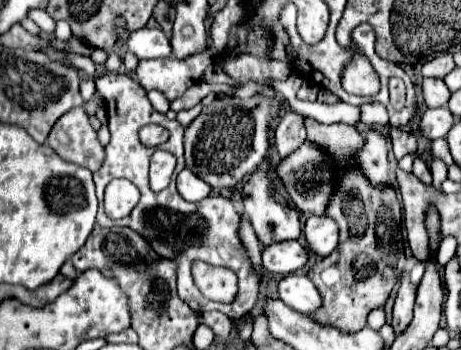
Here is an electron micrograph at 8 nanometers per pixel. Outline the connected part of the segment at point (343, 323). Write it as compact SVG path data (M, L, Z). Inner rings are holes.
M304 119L308 129L308 141L328 151L334 159L334 179L338 187L334 189L326 215L330 215L340 229L340 243L332 255L320 259L310 267L308 279L316 285L322 305L316 313L310 315L312 321L320 325L336 327L344 333L356 333L366 327L366 315L374 307L382 307L398 281L396 267L404 267L404 247L402 247L402 205L398 201L396 189L386 185L372 185L356 165L356 153L364 147L364 137L352 125L332 123L322 125L314 119ZM382 217L382 233L376 231L376 225Z

